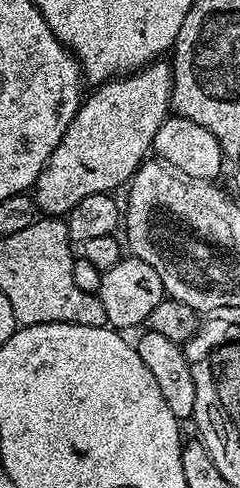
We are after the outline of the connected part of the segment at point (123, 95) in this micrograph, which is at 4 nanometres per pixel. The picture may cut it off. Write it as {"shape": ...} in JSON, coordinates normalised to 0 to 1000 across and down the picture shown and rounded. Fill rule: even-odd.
{"shape":[[[642,127],[571,141],[550,152],[458,160],[433,172],[408,172],[388,191],[358,195],[338,207],[338,223],[313,234],[296,258],[279,258],[279,275],[229,299],[196,340],[163,357],[129,400],[154,412],[158,428],[179,430],[204,447],[267,445],[300,426],[329,422],[346,406],[417,393],[467,395],[471,385],[533,379],[575,344],[625,318],[646,273],[679,258],[692,238],[708,236],[713,184],[721,182],[721,143],[700,129]]]}

